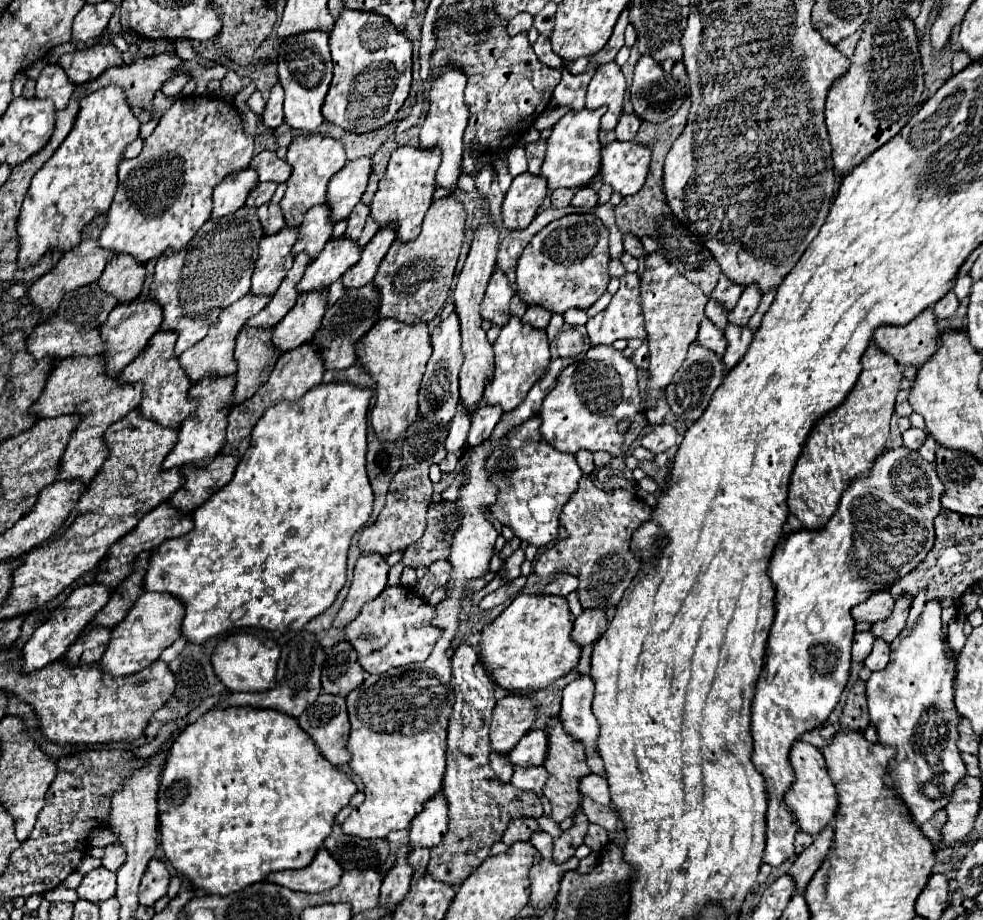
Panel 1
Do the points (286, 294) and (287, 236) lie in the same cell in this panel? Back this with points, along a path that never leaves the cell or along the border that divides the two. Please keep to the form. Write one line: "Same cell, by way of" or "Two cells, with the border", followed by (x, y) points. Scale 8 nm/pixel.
Two cells, with the border (270, 296), (273, 296), (273, 293), (279, 289), (279, 285), (287, 274), (288, 268), (292, 267), (294, 258)

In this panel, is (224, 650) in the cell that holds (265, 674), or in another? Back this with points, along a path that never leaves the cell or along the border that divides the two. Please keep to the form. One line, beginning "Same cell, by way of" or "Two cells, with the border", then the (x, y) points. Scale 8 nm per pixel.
Same cell, by way of (266, 665), (223, 663)

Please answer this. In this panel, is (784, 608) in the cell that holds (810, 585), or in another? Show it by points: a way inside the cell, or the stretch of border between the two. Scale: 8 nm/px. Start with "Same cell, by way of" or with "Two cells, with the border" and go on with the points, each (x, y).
Same cell, by way of (800, 602)

